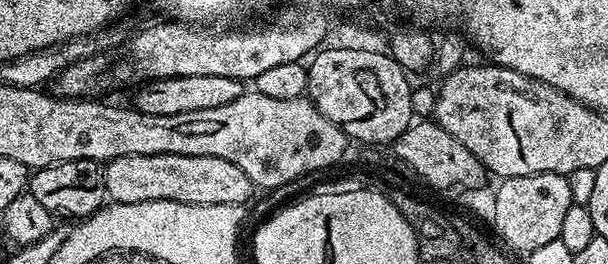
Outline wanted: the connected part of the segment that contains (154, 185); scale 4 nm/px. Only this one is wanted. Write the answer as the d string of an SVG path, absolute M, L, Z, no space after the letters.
M158 153L138 157L118 157L103 164L108 199L114 203L141 203L142 201L178 201L186 205L248 205L254 194L250 177L222 157L194 157L178 153Z

